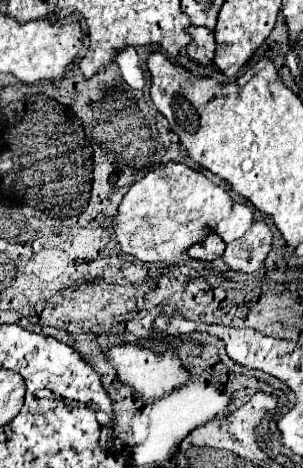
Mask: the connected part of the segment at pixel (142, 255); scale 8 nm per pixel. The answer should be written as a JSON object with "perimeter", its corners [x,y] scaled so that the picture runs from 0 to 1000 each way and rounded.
{"perimeter":[[[551,346],[492,363],[399,427],[380,462],[380,500],[406,538],[465,560],[558,568],[637,521],[670,513],[762,453],[769,423],[749,402],[696,389],[604,346]]]}

